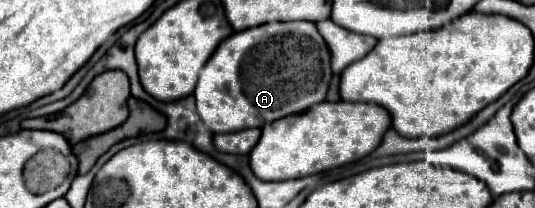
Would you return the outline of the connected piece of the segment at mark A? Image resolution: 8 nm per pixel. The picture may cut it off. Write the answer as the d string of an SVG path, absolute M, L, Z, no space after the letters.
M269 22L225 38L199 74L195 88L197 112L205 126L215 132L237 132L245 128L263 128L269 122L299 114L325 100L331 80L331 54L313 22Z

